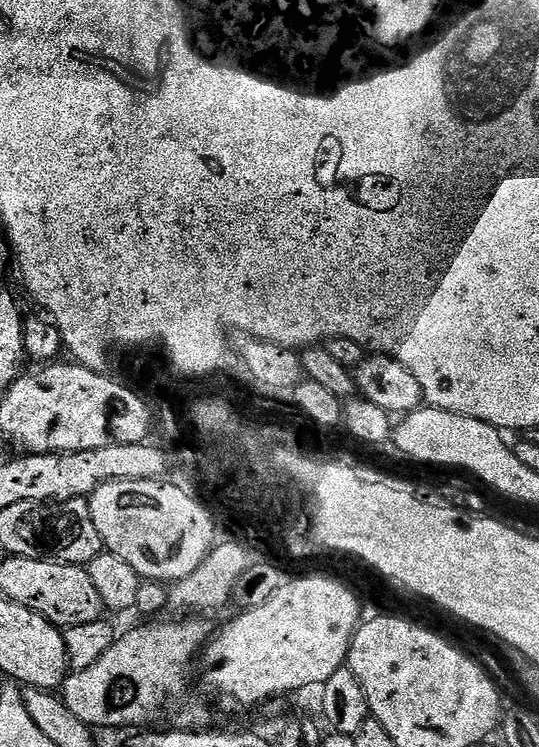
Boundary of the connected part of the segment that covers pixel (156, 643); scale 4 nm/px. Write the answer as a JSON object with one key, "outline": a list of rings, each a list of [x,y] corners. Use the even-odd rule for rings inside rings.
{"outline":[[[157,619],[155,622],[144,622],[141,628],[132,628],[128,633],[117,635],[114,646],[110,646],[110,650],[106,650],[106,654],[102,654],[102,658],[98,658],[98,662],[94,662],[94,666],[89,666],[87,670],[81,672],[69,671],[68,677],[64,679],[62,685],[62,698],[66,702],[66,706],[70,706],[70,711],[74,714],[74,718],[78,718],[83,724],[88,725],[93,730],[99,728],[132,728],[128,730],[140,730],[145,726],[156,726],[160,720],[160,712],[168,715],[169,725],[185,730],[204,730],[209,727],[208,724],[212,720],[212,716],[208,713],[208,708],[199,700],[198,697],[192,696],[192,688],[188,685],[188,675],[192,672],[192,663],[197,663],[198,657],[201,655],[202,649],[210,639],[210,631],[200,620],[164,620]]]}

